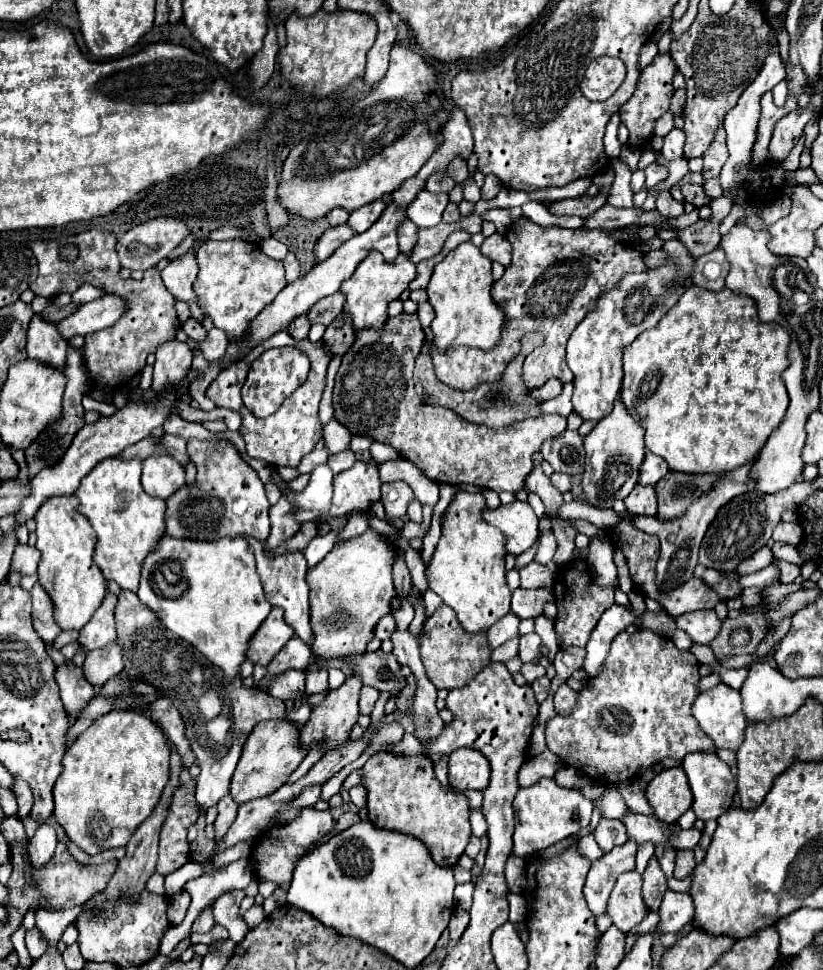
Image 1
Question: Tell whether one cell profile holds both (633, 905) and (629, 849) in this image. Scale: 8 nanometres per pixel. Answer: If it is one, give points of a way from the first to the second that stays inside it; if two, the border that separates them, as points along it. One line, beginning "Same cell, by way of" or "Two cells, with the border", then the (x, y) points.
Two cells, with the border (606, 914), (609, 897), (615, 888), (619, 875), (635, 870)

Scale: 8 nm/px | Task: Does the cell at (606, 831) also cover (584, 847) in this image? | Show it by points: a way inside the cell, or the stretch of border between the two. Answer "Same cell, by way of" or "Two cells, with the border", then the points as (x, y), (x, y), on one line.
Two cells, with the border (593, 834), (595, 841), (597, 842), (597, 845), (603, 850), (604, 854)

